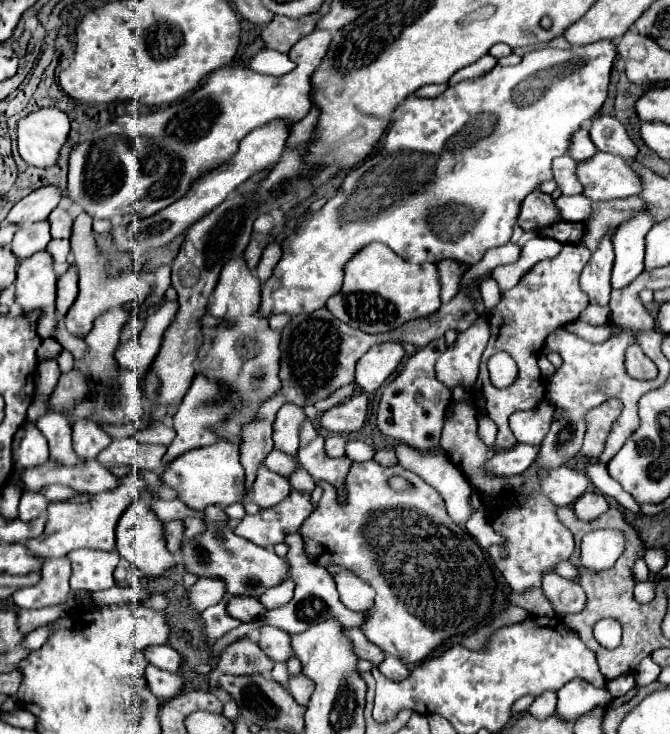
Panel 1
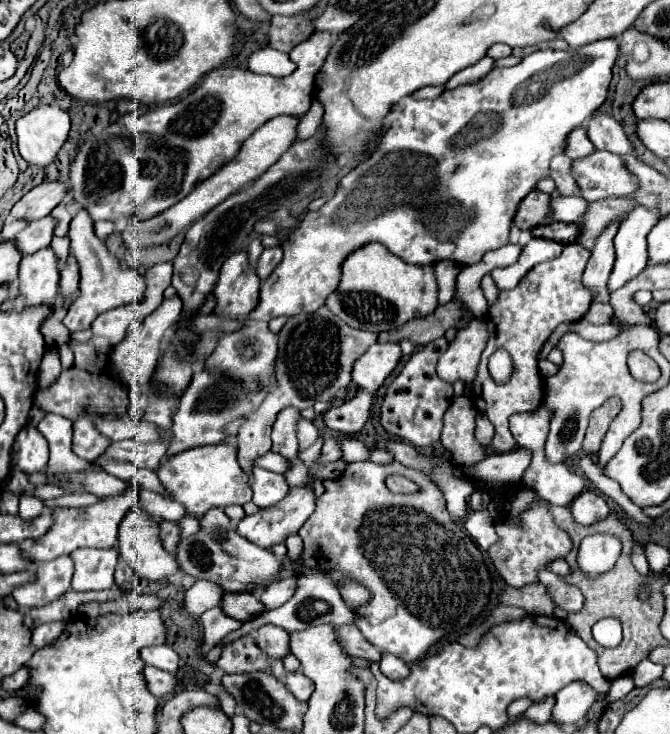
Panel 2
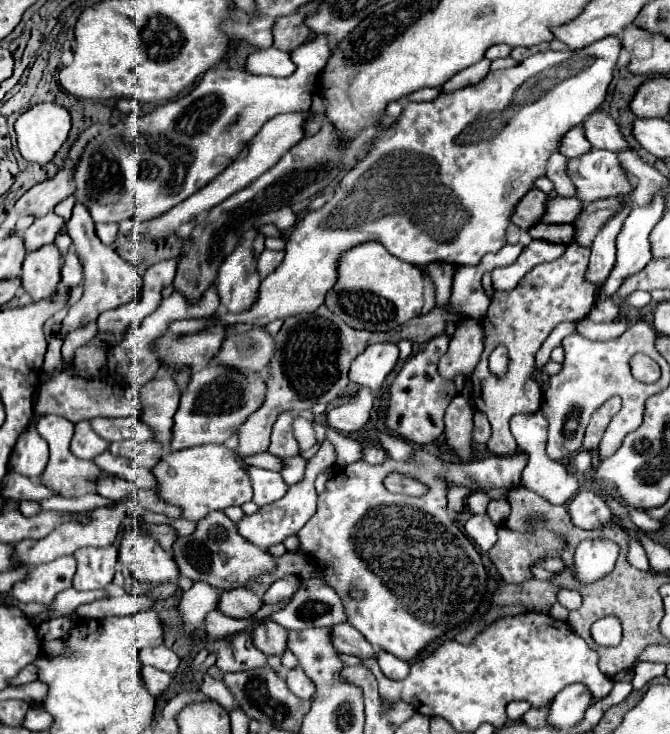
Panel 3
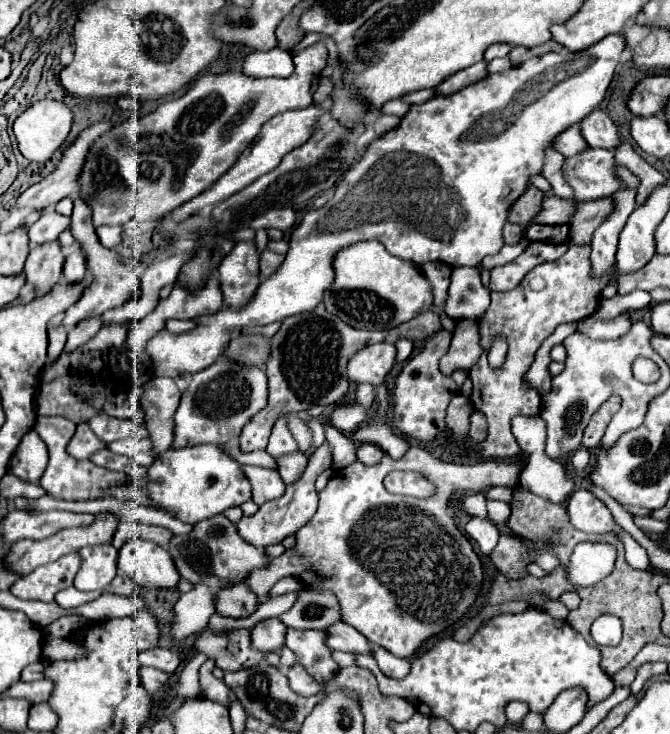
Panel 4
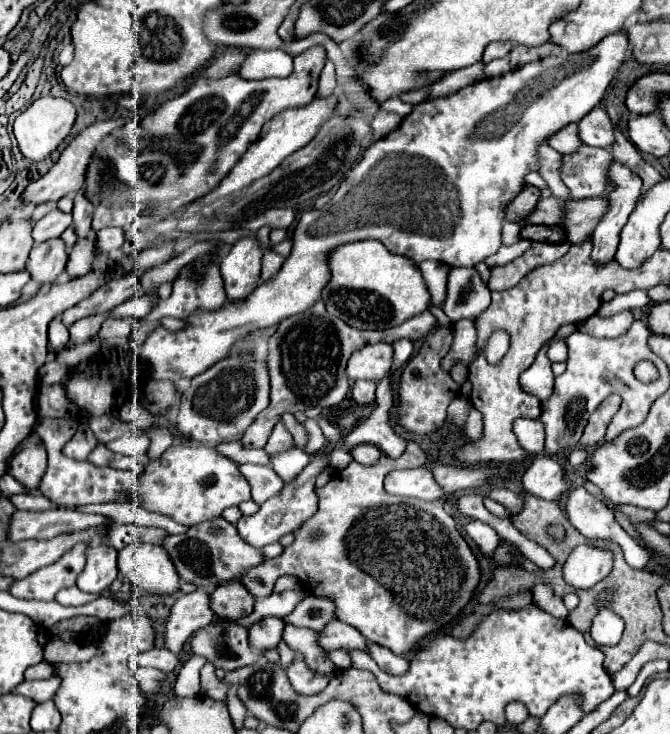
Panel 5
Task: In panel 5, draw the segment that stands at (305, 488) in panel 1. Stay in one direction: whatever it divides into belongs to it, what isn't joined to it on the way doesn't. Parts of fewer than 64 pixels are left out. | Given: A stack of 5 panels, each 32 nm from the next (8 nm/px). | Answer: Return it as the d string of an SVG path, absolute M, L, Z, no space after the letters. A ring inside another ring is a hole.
M292 448L292 452L280 452L280 456L270 456L270 458L272 458L272 468L286 482L292 482L306 468L310 460L310 456L300 448Z

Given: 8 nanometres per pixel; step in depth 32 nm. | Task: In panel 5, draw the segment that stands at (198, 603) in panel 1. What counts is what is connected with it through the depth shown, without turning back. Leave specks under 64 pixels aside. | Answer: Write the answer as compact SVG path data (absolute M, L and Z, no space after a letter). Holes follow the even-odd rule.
M196 588L190 594L180 594L172 606L170 618L166 622L166 648L180 656L184 642L200 628L212 622L210 592L206 588Z

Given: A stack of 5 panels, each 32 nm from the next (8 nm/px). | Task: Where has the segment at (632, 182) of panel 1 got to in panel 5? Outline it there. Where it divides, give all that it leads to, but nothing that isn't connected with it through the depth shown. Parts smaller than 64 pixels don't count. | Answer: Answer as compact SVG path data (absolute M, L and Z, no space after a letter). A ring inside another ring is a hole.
M582 146L580 152L564 156L562 180L572 192L572 200L602 196L612 190L608 170L614 162L610 150Z

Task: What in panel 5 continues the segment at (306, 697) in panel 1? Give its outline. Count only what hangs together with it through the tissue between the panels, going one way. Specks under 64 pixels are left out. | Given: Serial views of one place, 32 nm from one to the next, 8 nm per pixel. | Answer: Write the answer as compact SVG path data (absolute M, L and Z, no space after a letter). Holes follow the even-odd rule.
M296 658L288 670L288 680L292 684L292 688L298 692L298 694L304 694L304 696L310 696L310 694L318 694L326 688L328 684L328 676L316 676L306 664L304 660Z

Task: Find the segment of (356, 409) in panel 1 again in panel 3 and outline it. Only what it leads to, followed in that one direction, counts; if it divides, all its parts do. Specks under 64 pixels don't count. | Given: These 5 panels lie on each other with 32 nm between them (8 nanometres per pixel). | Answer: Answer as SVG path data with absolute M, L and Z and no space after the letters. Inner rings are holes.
M360 388L358 394L350 400L350 404L342 404L328 412L326 424L344 434L358 432L368 422L372 406L374 406L374 394L368 392L368 388Z

